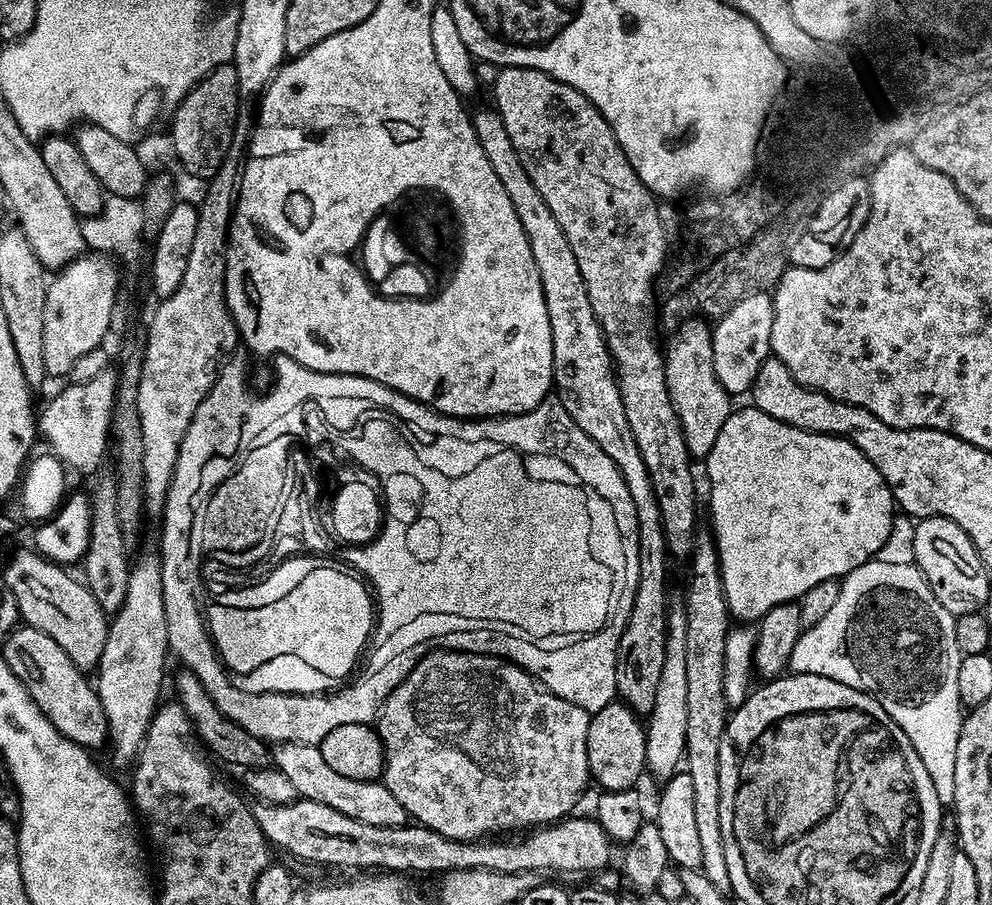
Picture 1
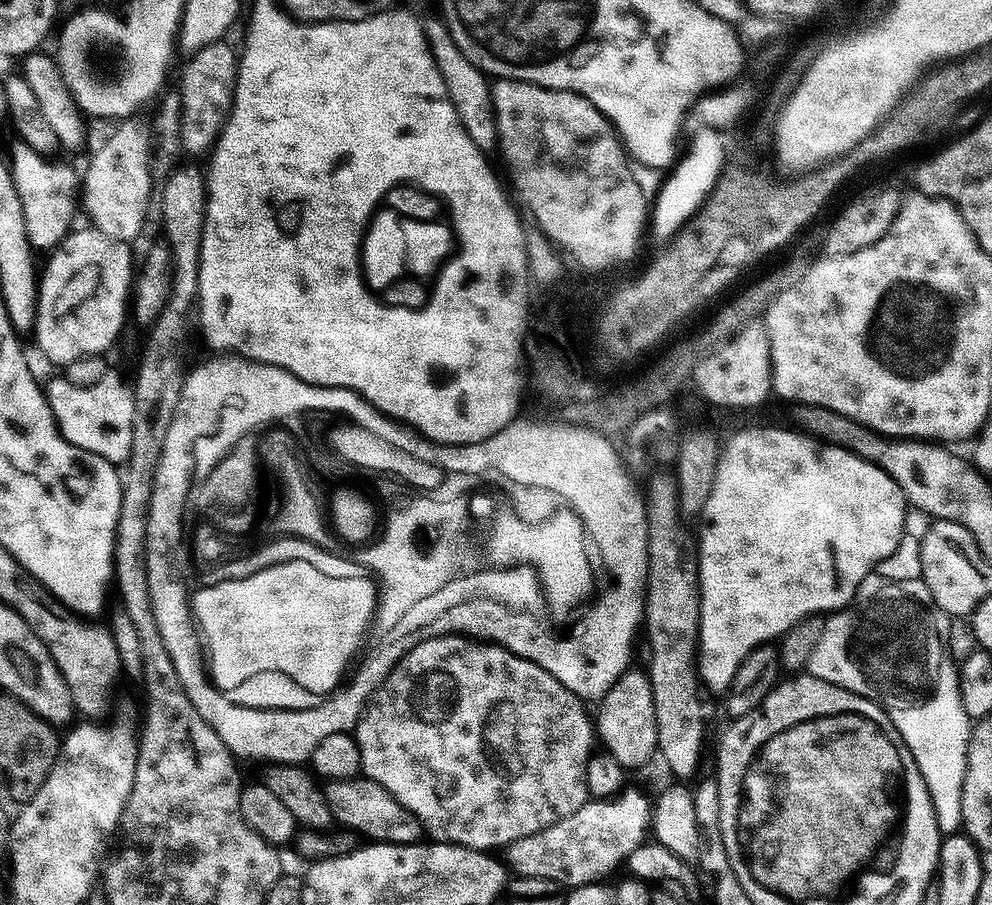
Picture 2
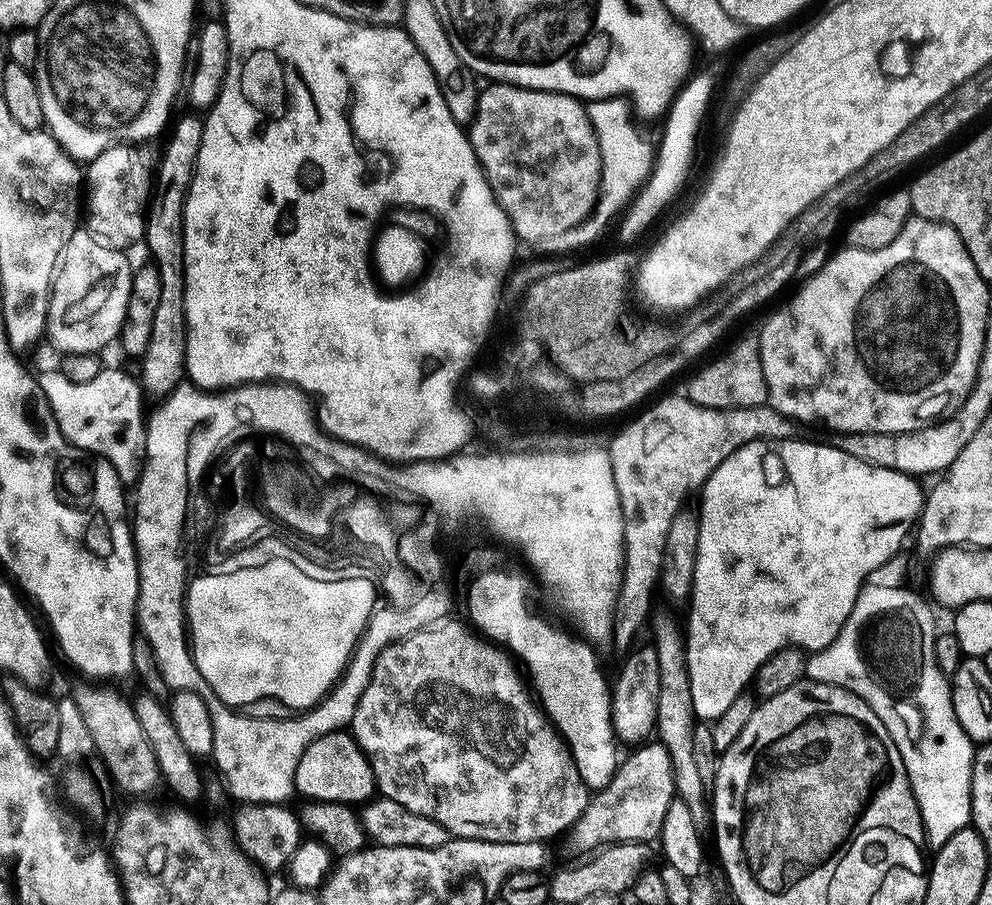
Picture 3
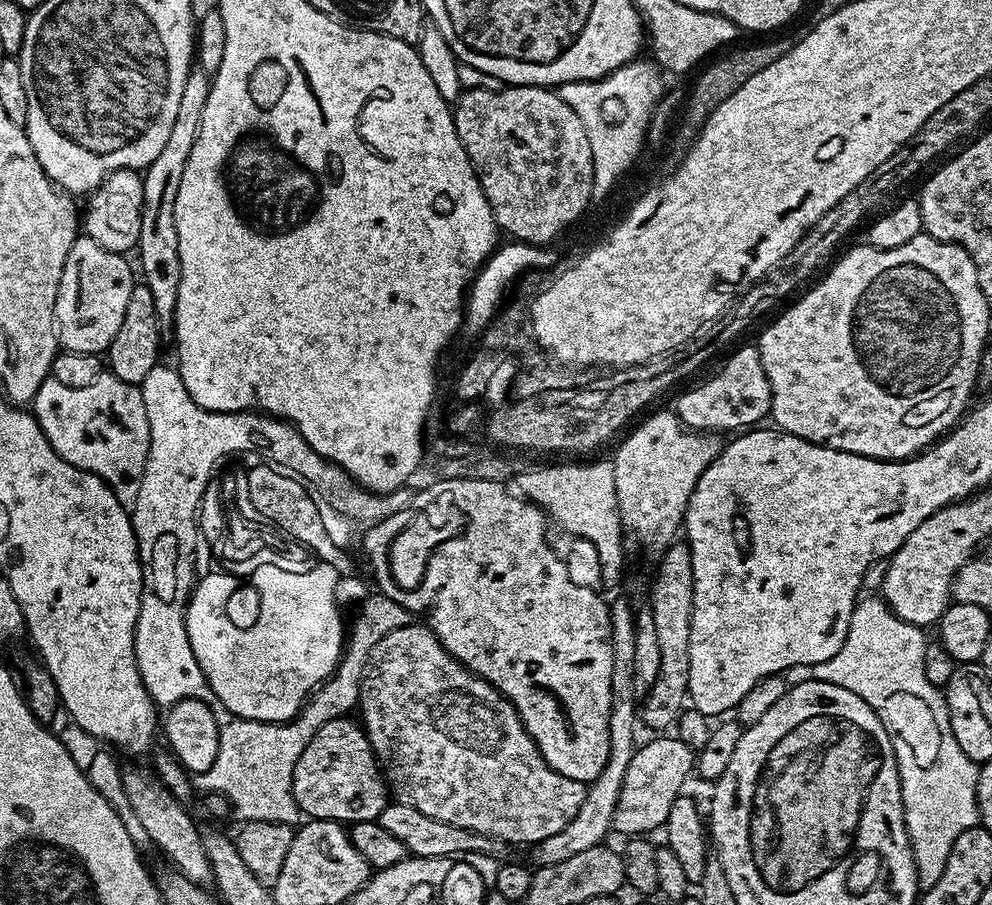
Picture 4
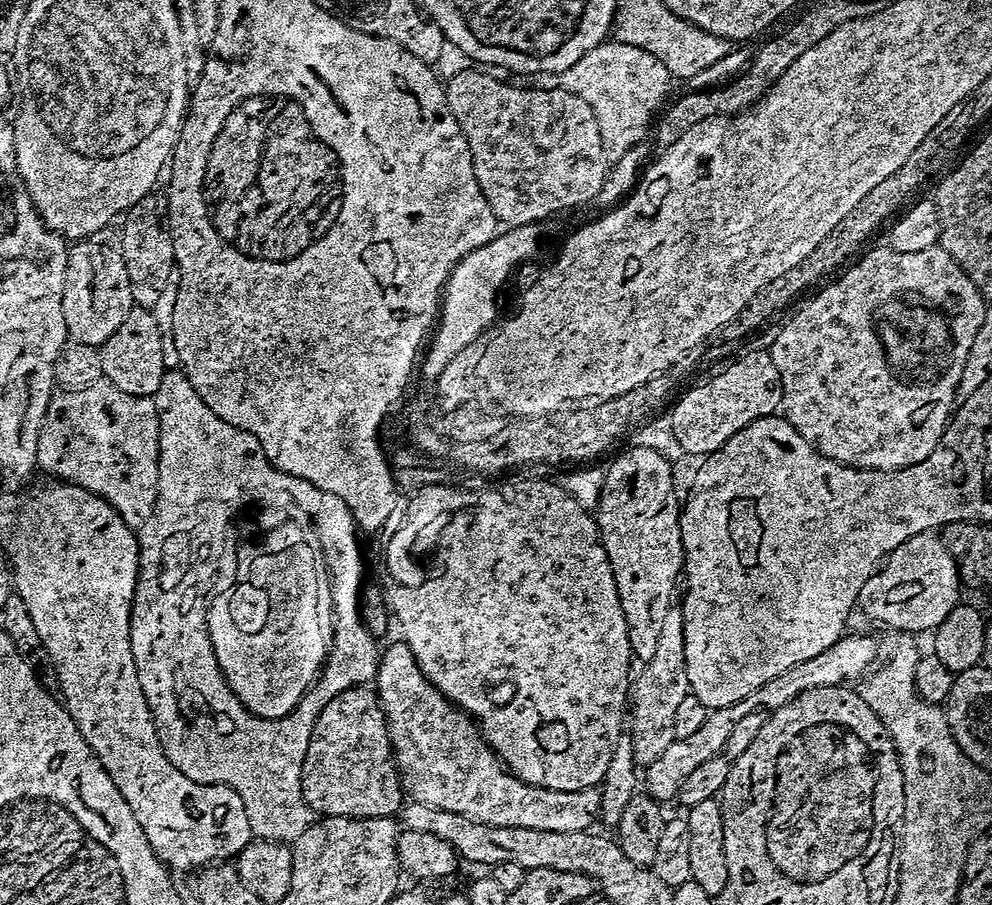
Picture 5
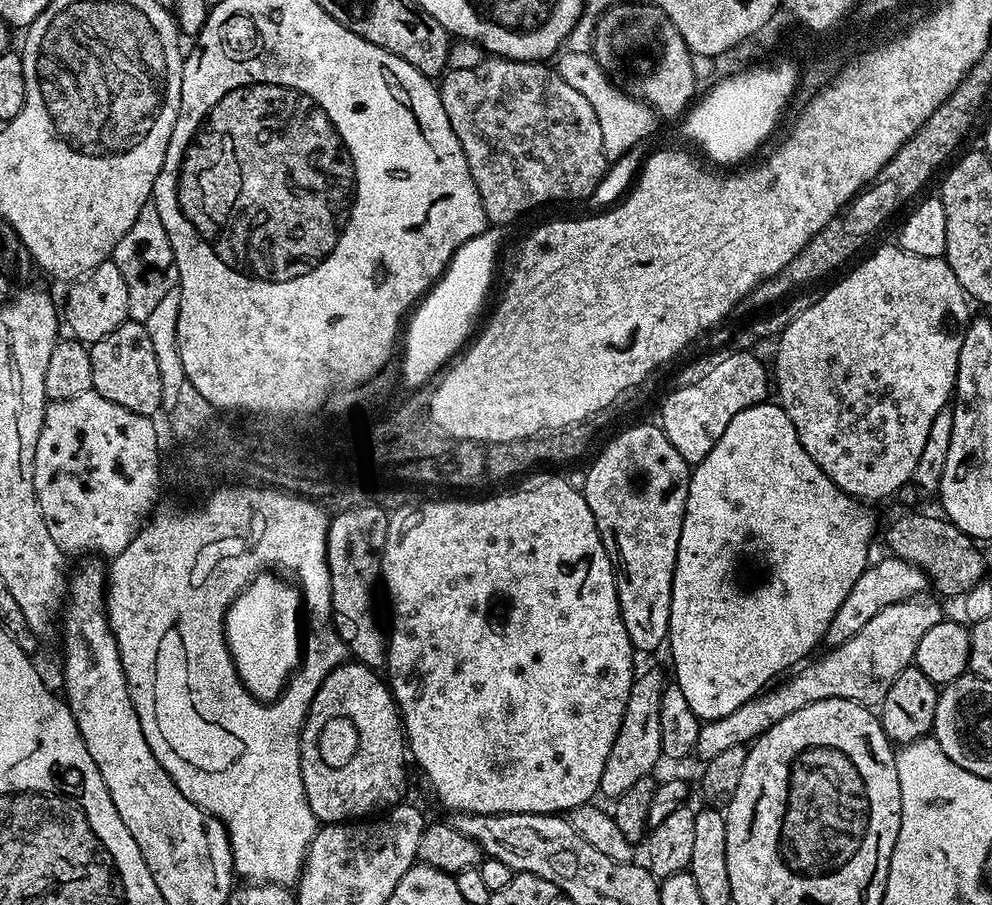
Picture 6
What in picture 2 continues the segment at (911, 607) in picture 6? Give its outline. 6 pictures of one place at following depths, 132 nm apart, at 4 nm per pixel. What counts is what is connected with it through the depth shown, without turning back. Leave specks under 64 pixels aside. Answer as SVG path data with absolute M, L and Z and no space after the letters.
M627 787L624 792L615 798L607 800L589 799L574 814L538 830L534 834L526 834L526 838L518 838L506 849L506 864L516 876L529 876L530 878L550 878L569 889L579 884L594 884L608 878L616 867L623 865L630 853L638 845L645 843L650 832L651 809L650 802L644 798L638 789Z

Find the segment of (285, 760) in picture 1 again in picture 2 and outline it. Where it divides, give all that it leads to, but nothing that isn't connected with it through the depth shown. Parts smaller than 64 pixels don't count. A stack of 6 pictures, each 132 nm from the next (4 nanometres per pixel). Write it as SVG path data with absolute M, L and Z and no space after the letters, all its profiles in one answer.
M363 774L351 780L329 780L323 785L322 791L332 811L333 821L345 829L384 844L415 844L421 839L422 829L418 818L414 818L406 806L398 803L390 790Z

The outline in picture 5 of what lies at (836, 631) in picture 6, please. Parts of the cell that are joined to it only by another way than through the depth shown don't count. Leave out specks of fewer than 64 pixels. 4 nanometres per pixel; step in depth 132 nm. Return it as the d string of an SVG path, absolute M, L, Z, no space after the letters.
M935 531L914 534L902 546L898 546L888 556L884 557L876 571L862 586L858 601L859 611L864 611L872 620L885 624L888 628L897 628L900 632L931 633L954 610L961 599L962 585L950 550L946 550L943 539Z

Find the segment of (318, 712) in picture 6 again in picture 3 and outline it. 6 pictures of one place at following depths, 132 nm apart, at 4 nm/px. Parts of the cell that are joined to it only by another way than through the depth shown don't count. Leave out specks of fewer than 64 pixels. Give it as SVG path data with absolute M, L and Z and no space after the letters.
M348 730L331 732L306 746L296 767L294 788L308 800L325 800L349 806L363 805L373 799L377 791L376 779L372 777L368 757Z

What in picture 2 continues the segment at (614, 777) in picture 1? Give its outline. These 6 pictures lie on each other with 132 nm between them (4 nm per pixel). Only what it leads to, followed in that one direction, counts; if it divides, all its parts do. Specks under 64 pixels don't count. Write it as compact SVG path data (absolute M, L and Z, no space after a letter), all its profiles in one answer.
M625 670L610 686L610 690L598 701L600 709L594 712L594 732L604 743L603 751L613 756L625 770L643 769L658 750L658 726L654 718L654 694L647 671Z

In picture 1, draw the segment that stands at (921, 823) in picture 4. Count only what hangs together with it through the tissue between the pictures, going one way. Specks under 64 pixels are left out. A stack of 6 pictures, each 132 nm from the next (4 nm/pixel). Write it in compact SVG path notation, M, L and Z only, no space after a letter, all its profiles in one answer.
M873 558L843 577L838 602L820 622L803 629L797 644L793 648L790 663L793 673L805 672L806 674L825 676L834 682L842 682L842 686L850 686L854 690L866 692L869 696L873 696L884 707L886 714L890 714L890 718L894 718L894 722L898 722L898 726L902 726L906 738L910 738L914 750L918 750L918 758L922 758L922 766L926 766L926 774L930 774L930 782L934 782L934 794L938 794L941 805L944 806L951 805L954 798L954 758L958 758L958 738L960 737L962 723L962 705L958 698L958 666L960 665L961 655L958 650L958 642L954 639L955 621L956 617L950 614L950 610L946 610L946 606L942 606L942 602L938 602L938 598L934 598L926 578L920 573L915 563L899 565L897 563L880 562Z

